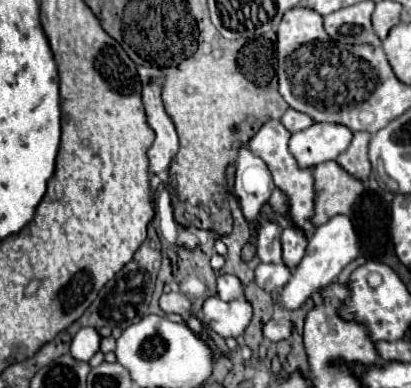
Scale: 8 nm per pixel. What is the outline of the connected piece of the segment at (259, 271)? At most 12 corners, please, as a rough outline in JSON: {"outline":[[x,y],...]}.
{"outline":[[260,263],[256,283],[268,293],[284,287],[292,271],[286,263]]}

